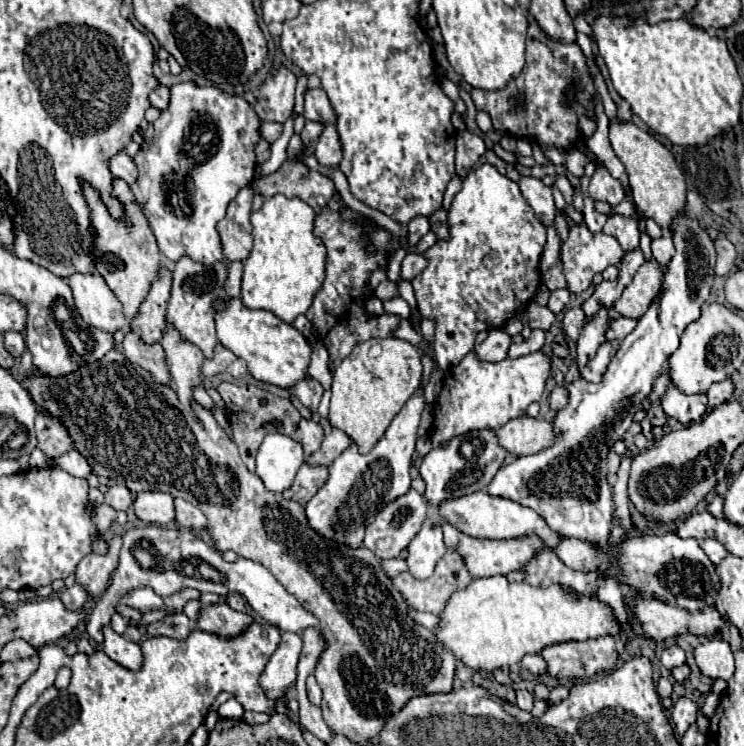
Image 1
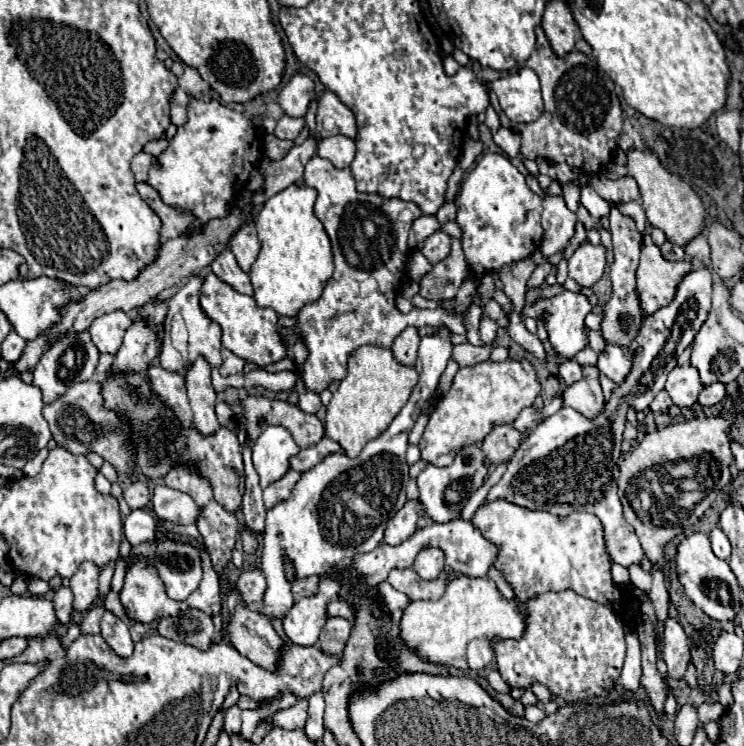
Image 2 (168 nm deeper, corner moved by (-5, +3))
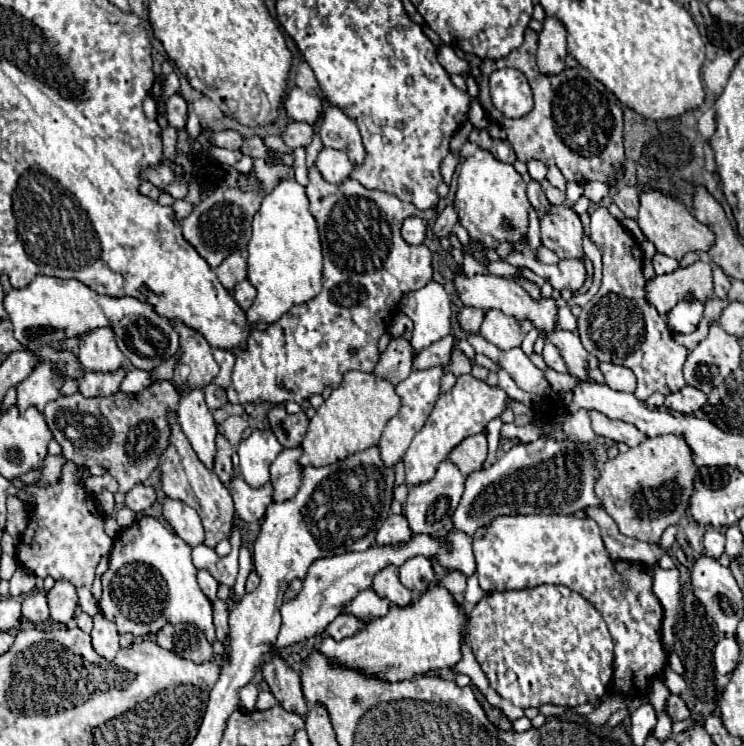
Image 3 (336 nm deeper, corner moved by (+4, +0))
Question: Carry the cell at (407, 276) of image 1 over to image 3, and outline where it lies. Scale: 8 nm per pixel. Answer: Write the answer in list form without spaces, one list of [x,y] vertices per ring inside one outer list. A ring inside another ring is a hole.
[[[447,206],[435,220],[433,224],[433,236],[435,240],[441,240],[441,238],[447,238],[453,230],[453,226],[457,224],[457,214],[453,210],[453,206]]]

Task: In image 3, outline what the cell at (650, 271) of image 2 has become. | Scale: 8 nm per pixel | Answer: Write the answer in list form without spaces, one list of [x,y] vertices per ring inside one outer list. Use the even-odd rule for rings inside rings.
[[[695,262],[687,268],[677,268],[675,272],[653,276],[645,282],[645,296],[655,306],[655,310],[665,316],[679,300],[691,298],[705,302],[713,298],[711,266],[707,262]]]

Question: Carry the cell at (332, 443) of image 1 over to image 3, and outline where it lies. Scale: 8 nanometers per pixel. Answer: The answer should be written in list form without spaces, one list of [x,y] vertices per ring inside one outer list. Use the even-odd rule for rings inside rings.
[[[301,446],[283,450],[271,464],[271,484],[275,488],[273,500],[289,500],[297,494],[303,478],[303,466],[299,464],[301,454]]]

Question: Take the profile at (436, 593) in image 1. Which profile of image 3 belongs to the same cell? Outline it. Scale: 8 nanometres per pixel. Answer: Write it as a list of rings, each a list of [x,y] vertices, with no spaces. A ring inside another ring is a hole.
[[[387,566],[383,568],[375,580],[373,580],[373,590],[379,596],[385,596],[389,602],[399,604],[399,606],[407,606],[411,604],[413,598],[417,598],[417,592],[407,590],[401,582],[399,582],[399,568],[397,566]]]

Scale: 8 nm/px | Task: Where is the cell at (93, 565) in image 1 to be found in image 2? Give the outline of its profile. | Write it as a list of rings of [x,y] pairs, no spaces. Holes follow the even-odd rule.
[[[82,563],[80,569],[70,579],[70,589],[74,595],[72,607],[76,611],[88,611],[98,599],[98,575],[94,563]]]

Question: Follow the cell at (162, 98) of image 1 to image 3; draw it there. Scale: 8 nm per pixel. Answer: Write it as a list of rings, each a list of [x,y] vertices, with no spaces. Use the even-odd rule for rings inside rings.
[[[173,94],[167,98],[165,112],[167,112],[167,120],[173,128],[181,130],[187,124],[187,102],[179,94]]]

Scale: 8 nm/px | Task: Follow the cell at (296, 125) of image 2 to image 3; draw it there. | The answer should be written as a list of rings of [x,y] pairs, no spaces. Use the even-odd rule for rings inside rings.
[[[289,122],[285,126],[285,130],[281,132],[281,140],[289,148],[307,146],[311,142],[311,136],[313,136],[313,126],[311,124],[305,124],[305,122]]]

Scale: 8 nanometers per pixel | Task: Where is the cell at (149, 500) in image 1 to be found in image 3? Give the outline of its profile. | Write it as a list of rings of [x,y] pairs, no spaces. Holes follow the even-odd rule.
[[[165,498],[163,500],[163,516],[165,520],[173,526],[173,530],[189,544],[189,546],[197,546],[203,542],[203,526],[201,526],[201,518],[199,514],[187,506],[185,502],[173,500],[173,498]]]

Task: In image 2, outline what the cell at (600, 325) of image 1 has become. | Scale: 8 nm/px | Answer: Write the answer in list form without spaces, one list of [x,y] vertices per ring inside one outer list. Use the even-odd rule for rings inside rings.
[[[582,367],[592,375],[592,379],[582,379],[570,387],[566,387],[564,405],[580,411],[588,419],[596,419],[604,411],[604,397],[598,381],[598,369],[596,367]]]

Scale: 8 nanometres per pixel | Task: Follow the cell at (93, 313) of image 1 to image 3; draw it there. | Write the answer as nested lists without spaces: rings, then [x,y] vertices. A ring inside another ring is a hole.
[[[107,328],[91,330],[91,334],[85,334],[81,338],[77,358],[85,370],[93,372],[113,372],[127,364],[127,358],[115,342],[115,334],[111,334]]]

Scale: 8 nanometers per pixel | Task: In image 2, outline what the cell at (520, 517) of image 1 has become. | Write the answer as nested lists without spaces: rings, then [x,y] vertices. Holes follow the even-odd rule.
[[[498,499],[480,505],[472,523],[484,539],[500,549],[494,567],[506,577],[518,599],[530,599],[532,595],[542,595],[546,591],[574,589],[578,595],[602,605],[612,605],[614,597],[614,611],[622,613],[626,621],[636,621],[638,615],[632,591],[628,587],[612,585],[610,559],[604,551],[602,523],[596,515],[574,511],[566,517],[558,517],[546,511],[528,511]]]

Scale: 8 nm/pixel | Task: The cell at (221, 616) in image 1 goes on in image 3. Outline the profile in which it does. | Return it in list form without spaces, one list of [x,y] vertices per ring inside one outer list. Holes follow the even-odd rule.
[[[273,652],[267,662],[263,662],[263,678],[269,684],[273,696],[279,700],[279,704],[295,712],[299,716],[307,714],[307,704],[301,692],[301,680],[297,670],[293,670],[281,656],[279,652]]]

